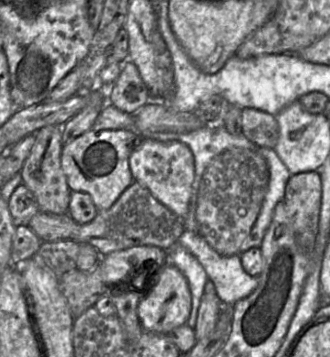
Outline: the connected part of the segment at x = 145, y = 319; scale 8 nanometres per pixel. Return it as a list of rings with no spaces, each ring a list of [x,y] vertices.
[[[170,262],[159,269],[158,267],[156,270],[153,269],[153,272],[156,273],[153,273],[150,284],[141,285],[148,291],[138,304],[138,317],[143,330],[168,334],[174,328],[187,322],[192,306],[191,291],[186,277]]]

